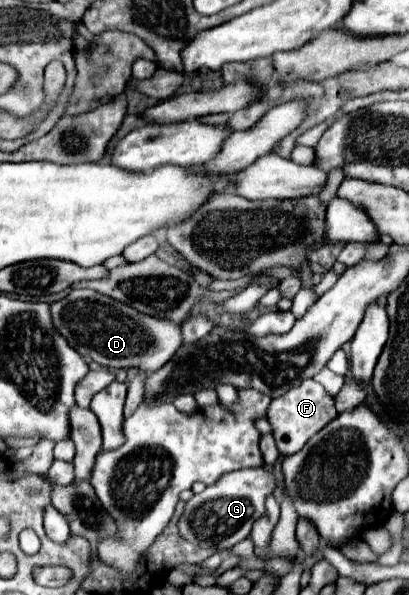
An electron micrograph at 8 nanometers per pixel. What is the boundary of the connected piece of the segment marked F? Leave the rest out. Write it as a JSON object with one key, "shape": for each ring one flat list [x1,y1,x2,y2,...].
{"shape":[[304,380,300,386,290,388,290,392,272,400,268,410,268,422,274,428,274,438,282,456,290,456,302,450,302,446,336,416,338,414,334,408,334,398,316,380]]}

